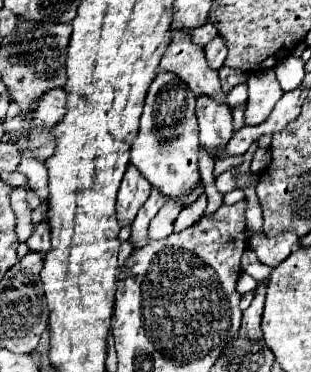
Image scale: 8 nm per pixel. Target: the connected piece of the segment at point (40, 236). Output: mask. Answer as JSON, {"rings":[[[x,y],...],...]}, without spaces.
{"rings":[[[39,222],[33,228],[33,234],[27,238],[27,248],[35,252],[47,252],[49,250],[49,226],[47,222]]]}

